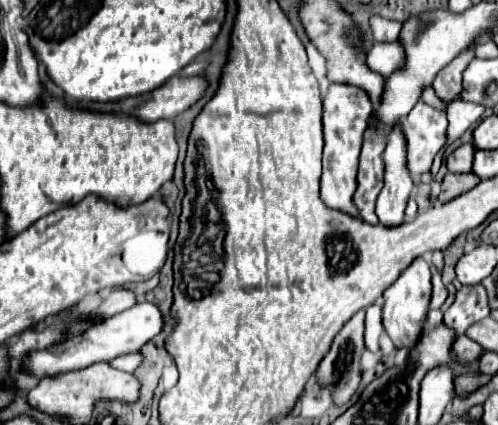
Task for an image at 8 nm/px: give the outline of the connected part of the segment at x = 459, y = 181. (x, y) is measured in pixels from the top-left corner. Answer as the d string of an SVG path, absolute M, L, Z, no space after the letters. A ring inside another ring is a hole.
M467 172L467 174L447 174L445 180L443 180L443 186L441 186L441 194L439 194L439 202L447 202L447 200L453 200L457 198L459 194L475 188L477 184L481 182L479 176L475 176L473 172Z

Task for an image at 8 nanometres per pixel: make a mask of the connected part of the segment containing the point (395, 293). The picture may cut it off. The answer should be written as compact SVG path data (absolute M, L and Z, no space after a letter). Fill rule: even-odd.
M417 258L385 292L383 326L393 340L395 348L413 350L427 328L427 310L431 302L431 268L423 258Z

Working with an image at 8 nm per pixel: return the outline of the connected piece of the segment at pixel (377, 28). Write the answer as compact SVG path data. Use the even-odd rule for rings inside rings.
M373 16L370 19L371 33L375 42L393 42L400 33L402 24L381 18L379 16Z

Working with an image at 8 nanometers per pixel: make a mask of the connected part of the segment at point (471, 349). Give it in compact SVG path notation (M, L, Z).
M459 336L455 340L453 348L459 354L459 358L463 358L467 362L475 362L479 358L479 354L481 354L481 346L477 342L473 342L471 338L467 338L467 336Z

